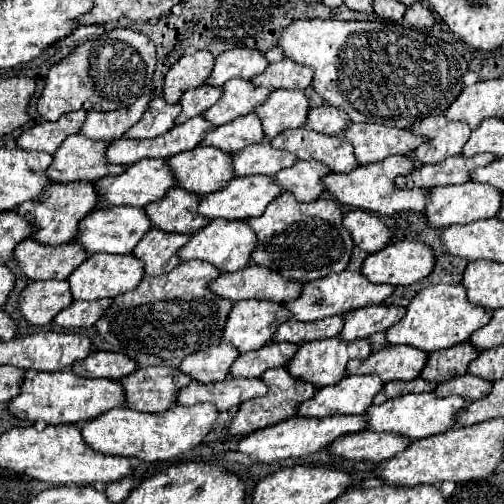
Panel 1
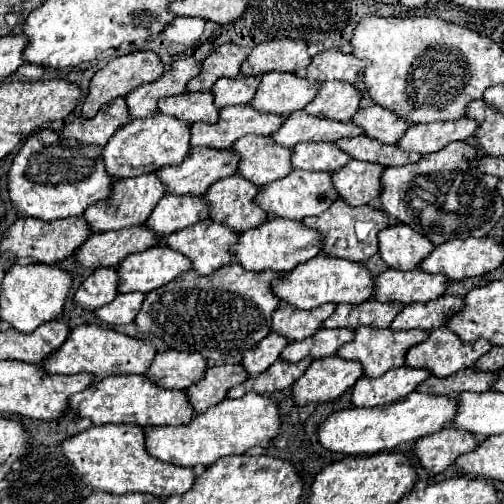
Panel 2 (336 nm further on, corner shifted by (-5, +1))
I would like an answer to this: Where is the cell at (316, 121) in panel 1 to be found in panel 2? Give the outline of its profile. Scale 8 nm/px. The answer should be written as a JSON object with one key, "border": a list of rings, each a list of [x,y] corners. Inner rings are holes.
{"border":[[[380,105],[358,109],[352,117],[352,123],[358,125],[366,137],[380,143],[396,143],[396,139],[408,129],[408,123],[404,119],[392,115],[392,111],[386,111]]]}

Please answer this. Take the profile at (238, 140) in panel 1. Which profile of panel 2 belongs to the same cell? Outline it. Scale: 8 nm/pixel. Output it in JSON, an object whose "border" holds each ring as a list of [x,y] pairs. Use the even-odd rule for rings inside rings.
{"border":[[[294,111],[284,119],[278,131],[270,135],[270,139],[282,147],[294,147],[302,141],[338,141],[342,137],[356,137],[360,127],[352,123],[336,123],[332,119],[320,119],[314,115],[308,115],[304,111]]]}

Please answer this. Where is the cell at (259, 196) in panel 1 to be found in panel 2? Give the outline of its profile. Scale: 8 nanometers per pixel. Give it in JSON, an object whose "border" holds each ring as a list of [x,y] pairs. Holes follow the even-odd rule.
{"border":[[[292,171],[290,175],[272,181],[264,185],[258,195],[254,197],[254,203],[266,213],[266,215],[276,215],[284,219],[294,219],[302,221],[304,217],[310,215],[320,215],[324,213],[330,203],[336,199],[336,191],[330,181],[330,173],[312,173],[312,171]]]}

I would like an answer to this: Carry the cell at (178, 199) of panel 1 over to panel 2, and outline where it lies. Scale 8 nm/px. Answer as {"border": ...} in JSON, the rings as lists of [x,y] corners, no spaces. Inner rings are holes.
{"border":[[[232,175],[216,181],[206,193],[204,199],[210,209],[210,219],[230,227],[236,233],[244,233],[252,227],[264,223],[264,213],[252,203],[252,195],[256,195],[258,187],[242,179],[240,175]]]}

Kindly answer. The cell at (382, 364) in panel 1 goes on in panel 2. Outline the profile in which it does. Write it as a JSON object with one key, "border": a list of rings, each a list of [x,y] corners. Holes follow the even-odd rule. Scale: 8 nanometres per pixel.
{"border":[[[446,327],[430,331],[428,339],[414,345],[406,353],[406,365],[414,369],[428,369],[436,377],[448,377],[460,369],[472,367],[492,345],[484,341],[460,343]]]}

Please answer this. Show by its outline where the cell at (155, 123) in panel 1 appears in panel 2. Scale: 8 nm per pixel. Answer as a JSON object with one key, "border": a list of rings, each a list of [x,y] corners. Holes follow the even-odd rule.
{"border":[[[210,91],[204,93],[182,93],[168,99],[160,99],[158,111],[170,117],[176,117],[186,123],[214,123],[218,119],[218,109],[214,107],[214,99]]]}

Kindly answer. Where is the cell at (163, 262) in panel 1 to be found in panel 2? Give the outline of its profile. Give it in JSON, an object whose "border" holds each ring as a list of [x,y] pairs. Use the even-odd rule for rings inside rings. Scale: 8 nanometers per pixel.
{"border":[[[200,221],[166,237],[166,245],[190,259],[192,269],[200,275],[210,275],[216,267],[232,261],[228,247],[238,239],[238,233],[212,221]]]}

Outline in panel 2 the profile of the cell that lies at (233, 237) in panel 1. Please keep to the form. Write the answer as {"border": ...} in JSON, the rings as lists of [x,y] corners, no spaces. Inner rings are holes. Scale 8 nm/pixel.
{"border":[[[268,217],[262,225],[244,231],[240,239],[230,247],[234,259],[244,267],[244,269],[254,269],[254,271],[290,271],[302,261],[308,261],[320,253],[320,233],[304,227],[300,221],[290,221],[290,219],[280,219],[280,217]]]}

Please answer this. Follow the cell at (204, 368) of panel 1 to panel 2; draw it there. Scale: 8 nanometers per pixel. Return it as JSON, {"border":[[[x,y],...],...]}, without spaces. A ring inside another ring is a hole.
{"border":[[[270,333],[256,347],[252,347],[252,349],[248,349],[248,351],[242,353],[240,365],[244,367],[244,371],[248,373],[248,377],[256,377],[264,369],[268,369],[280,357],[280,351],[286,345],[288,345],[288,341],[282,335]]]}

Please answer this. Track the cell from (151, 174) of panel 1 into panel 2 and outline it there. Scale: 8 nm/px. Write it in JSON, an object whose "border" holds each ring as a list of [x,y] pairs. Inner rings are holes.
{"border":[[[194,147],[180,165],[162,167],[156,175],[166,187],[166,193],[202,195],[212,183],[234,175],[236,165],[238,159],[230,149],[212,151],[208,147]]]}

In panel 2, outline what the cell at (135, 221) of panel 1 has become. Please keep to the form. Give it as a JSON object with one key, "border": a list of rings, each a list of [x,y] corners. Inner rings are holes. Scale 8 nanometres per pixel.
{"border":[[[164,195],[150,213],[150,217],[146,219],[144,227],[150,229],[160,239],[164,239],[174,231],[180,231],[204,219],[208,219],[208,205],[204,203],[202,197]]]}

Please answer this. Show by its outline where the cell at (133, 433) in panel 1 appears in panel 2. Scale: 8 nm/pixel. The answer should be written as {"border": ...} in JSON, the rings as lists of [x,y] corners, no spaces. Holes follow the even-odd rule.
{"border":[[[248,393],[242,399],[226,397],[218,405],[210,407],[208,411],[194,415],[192,423],[178,425],[178,427],[148,427],[146,429],[146,451],[156,459],[180,467],[196,467],[196,465],[212,465],[220,457],[226,455],[240,455],[250,447],[268,443],[280,427],[278,407],[276,403],[258,393]]]}

